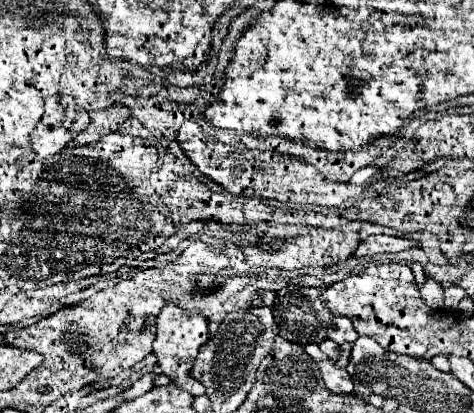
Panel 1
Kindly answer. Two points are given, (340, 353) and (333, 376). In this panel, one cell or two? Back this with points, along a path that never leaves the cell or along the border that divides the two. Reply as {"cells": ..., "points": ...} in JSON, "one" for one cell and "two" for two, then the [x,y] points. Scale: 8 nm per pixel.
{"cells":"two","points":[[319,344],[321,350],[331,360],[333,360],[333,362],[335,362],[335,364],[337,364],[338,367],[346,369]]}

